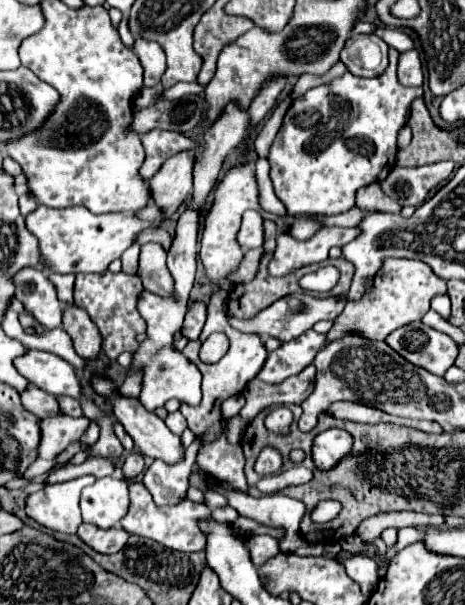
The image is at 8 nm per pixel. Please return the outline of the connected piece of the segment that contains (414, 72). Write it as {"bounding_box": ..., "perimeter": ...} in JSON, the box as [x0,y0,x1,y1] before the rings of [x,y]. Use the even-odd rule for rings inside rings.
{"bounding_box":[397,49,424,86],"perimeter":[[[412,49],[400,54],[397,77],[402,86],[422,86],[424,74],[418,50]]]}

